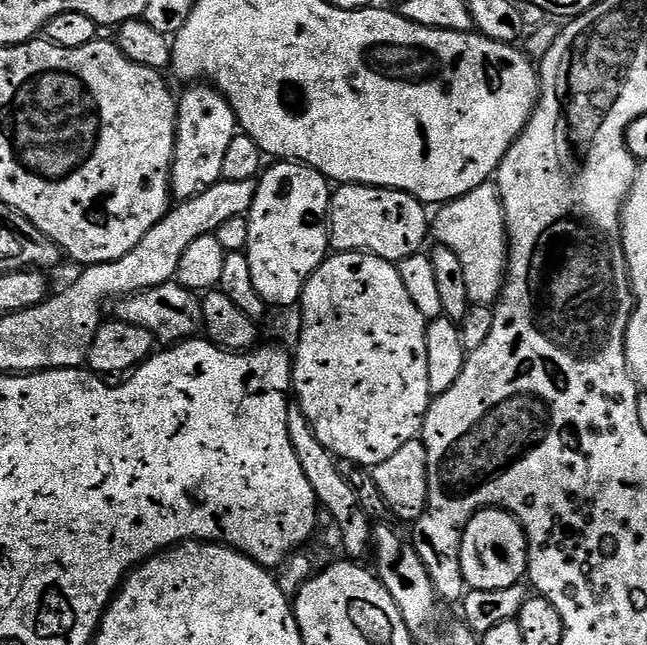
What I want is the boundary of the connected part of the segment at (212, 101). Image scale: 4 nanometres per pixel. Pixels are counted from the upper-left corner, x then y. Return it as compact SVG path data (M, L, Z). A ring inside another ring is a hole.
M204 82L179 93L176 105L176 153L172 163L172 195L177 201L194 198L222 178L222 161L230 142L238 135L236 115L230 102Z

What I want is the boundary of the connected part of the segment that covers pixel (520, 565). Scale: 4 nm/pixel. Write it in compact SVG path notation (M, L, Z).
M483 508L475 512L462 538L460 565L469 589L502 590L521 583L528 570L528 539L524 536L524 528L511 512L502 508Z

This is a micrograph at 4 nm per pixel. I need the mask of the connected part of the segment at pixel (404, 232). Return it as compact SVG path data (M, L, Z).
M342 184L332 193L332 207L328 213L330 248L338 252L368 252L383 260L399 262L425 247L424 239L430 236L430 212L410 194L393 188L375 188L369 184Z

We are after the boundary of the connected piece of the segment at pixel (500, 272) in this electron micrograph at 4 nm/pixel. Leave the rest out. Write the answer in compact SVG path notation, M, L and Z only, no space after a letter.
M489 182L470 190L462 198L443 205L434 216L434 240L437 245L454 250L462 258L466 294L472 304L491 305L504 286L508 263L508 230L504 226L504 207L500 191Z

